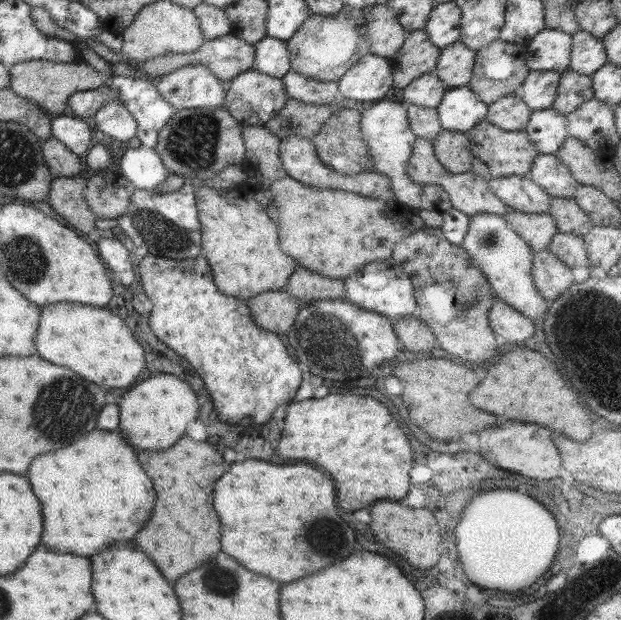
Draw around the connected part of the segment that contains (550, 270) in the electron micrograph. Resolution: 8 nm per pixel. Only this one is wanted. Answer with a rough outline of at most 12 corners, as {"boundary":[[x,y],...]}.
{"boundary":[[547,250],[532,252],[532,282],[546,301],[573,284]]}

